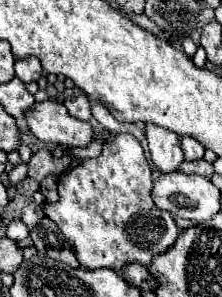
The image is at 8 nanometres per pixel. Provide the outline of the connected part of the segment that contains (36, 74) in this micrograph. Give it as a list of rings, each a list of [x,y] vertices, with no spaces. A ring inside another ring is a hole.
[[[36,56],[16,60],[16,76],[18,76],[22,82],[32,82],[32,80],[38,80],[38,78],[42,76],[42,66],[40,66],[40,60],[38,60]]]

